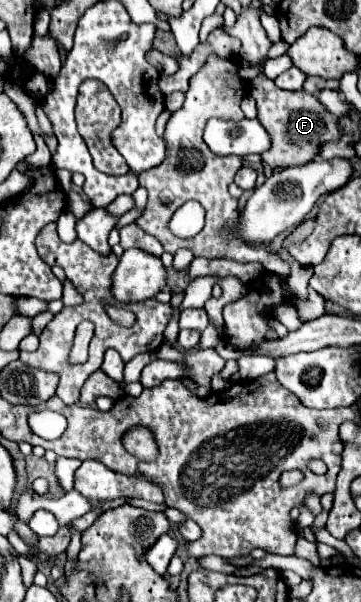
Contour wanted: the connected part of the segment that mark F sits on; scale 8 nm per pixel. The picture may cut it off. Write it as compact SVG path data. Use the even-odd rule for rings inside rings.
M264 74L252 80L250 88L252 98L258 104L258 122L262 122L264 130L270 134L272 146L262 154L262 162L270 168L288 168L298 164L308 164L314 160L314 156L320 152L320 148L326 142L336 142L340 138L338 134L338 118L330 114L316 96L298 90L288 92L274 86L272 80L268 80Z

